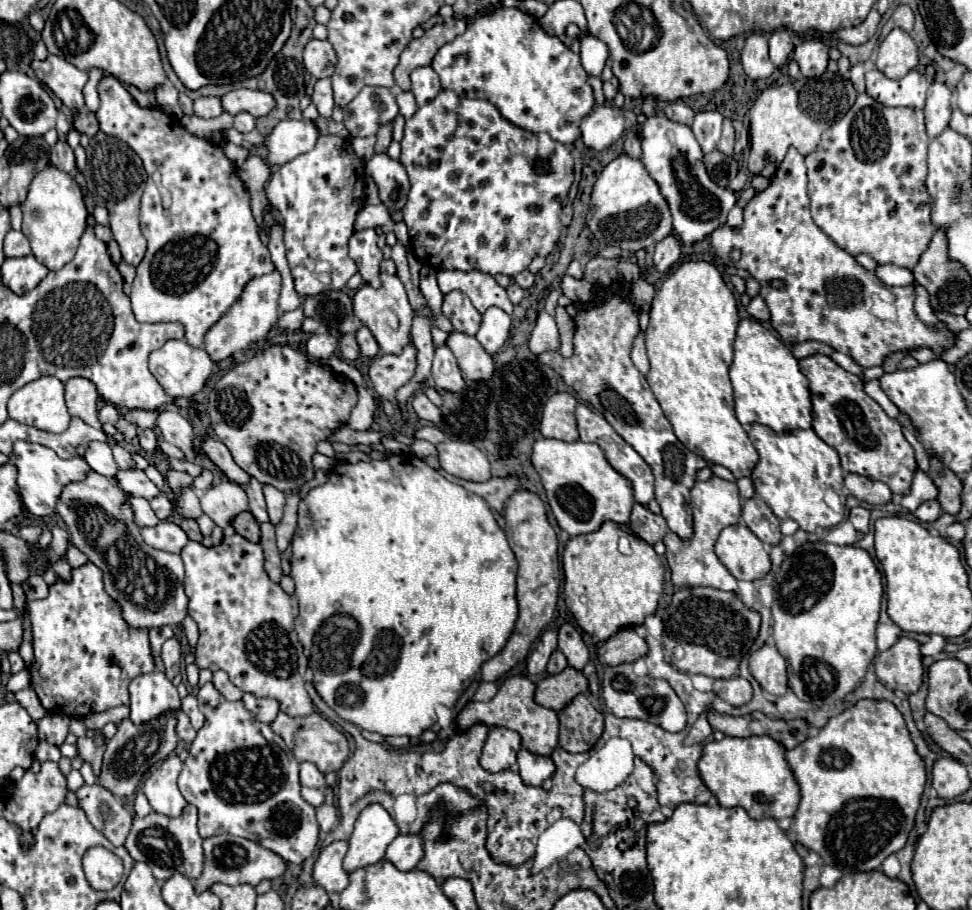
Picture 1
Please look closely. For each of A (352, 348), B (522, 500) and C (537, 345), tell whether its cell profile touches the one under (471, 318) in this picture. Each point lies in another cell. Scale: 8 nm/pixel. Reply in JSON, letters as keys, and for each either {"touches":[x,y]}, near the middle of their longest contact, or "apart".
{"A":"apart","B":"apart","C":"apart"}

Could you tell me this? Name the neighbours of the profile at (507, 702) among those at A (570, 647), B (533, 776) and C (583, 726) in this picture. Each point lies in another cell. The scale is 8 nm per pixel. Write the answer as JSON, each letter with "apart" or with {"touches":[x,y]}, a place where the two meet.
{"A":"apart","B":{"touches":[534,752]},"C":{"touches":[558,728]}}

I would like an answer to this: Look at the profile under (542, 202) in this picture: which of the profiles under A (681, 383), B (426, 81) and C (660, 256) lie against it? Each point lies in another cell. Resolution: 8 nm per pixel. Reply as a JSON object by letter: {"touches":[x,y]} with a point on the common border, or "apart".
{"A":"apart","B":{"touches":[431,99]},"C":"apart"}

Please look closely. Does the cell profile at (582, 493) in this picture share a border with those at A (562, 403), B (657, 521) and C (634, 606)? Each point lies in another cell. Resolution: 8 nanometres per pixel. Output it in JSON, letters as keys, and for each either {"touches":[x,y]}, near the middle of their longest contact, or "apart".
{"A":{"touches":[559,439]},"B":{"touches":[630,513]},"C":{"touches":[599,527]}}

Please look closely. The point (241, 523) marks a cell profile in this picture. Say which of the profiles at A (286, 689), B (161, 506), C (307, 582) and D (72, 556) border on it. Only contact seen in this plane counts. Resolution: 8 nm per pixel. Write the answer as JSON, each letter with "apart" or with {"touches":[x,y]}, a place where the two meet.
{"A":{"touches":[246,538]},"B":"apart","C":"apart","D":"apart"}

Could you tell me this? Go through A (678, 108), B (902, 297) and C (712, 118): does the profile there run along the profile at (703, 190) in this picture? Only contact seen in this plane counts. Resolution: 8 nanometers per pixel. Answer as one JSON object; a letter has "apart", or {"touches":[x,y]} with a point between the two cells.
{"A":{"touches":[674,120]},"B":{"touches":[715,228]},"C":{"touches":[697,140]}}

